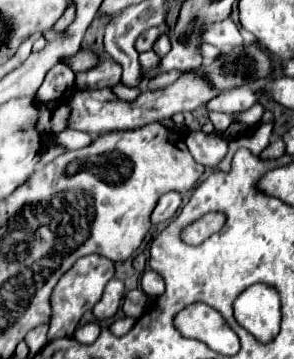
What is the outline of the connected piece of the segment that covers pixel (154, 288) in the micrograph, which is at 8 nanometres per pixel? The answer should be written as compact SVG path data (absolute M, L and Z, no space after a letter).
M145 270L143 278L141 278L141 288L143 288L143 292L147 292L153 298L163 294L163 278L161 278L161 274L155 272L155 270Z

